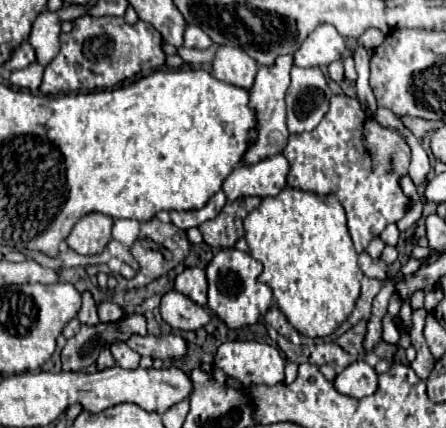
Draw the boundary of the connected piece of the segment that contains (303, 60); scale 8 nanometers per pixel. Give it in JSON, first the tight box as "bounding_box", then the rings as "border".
{"bounding_box":[294,25,346,67],"border":[[[332,25],[316,27],[302,47],[294,53],[296,67],[328,67],[332,61],[338,61],[346,51],[342,35]]]}

